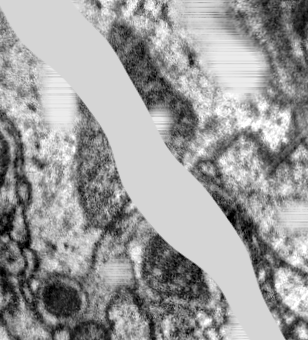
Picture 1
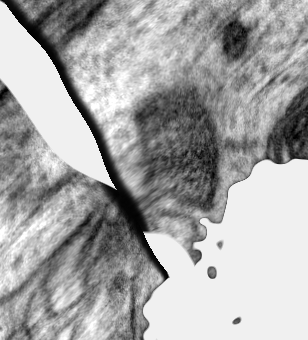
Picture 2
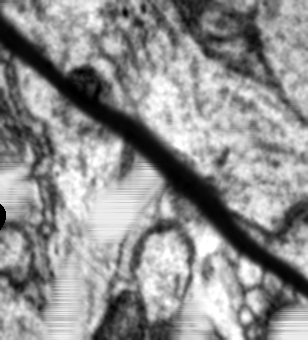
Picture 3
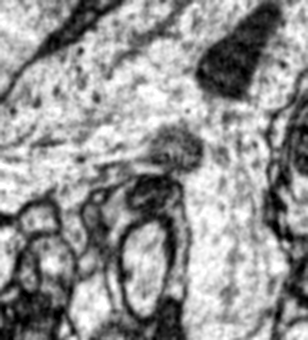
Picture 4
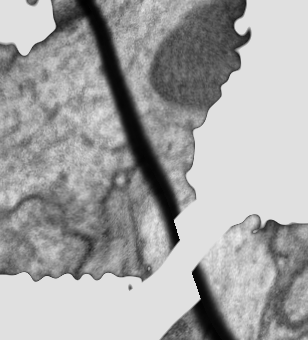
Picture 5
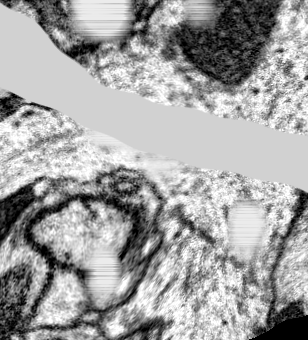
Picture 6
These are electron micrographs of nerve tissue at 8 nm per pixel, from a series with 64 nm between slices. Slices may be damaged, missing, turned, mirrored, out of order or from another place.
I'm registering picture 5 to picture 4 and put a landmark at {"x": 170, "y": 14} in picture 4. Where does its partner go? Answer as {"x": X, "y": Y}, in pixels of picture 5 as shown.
{"x": 133, "y": 6}

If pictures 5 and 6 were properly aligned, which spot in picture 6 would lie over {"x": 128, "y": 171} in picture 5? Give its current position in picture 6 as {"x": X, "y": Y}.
{"x": 154, "y": 229}

